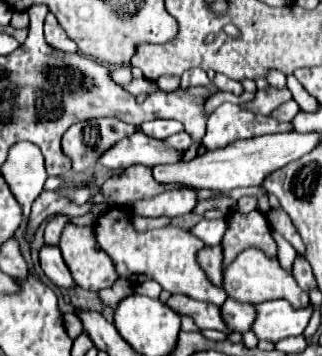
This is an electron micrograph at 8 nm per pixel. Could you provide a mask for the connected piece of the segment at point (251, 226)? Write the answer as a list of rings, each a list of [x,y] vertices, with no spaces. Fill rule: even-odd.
[[[253,211],[249,215],[231,213],[227,219],[229,229],[223,237],[223,267],[227,267],[247,247],[259,247],[269,257],[277,255],[277,245],[269,233],[267,219],[259,211]]]

